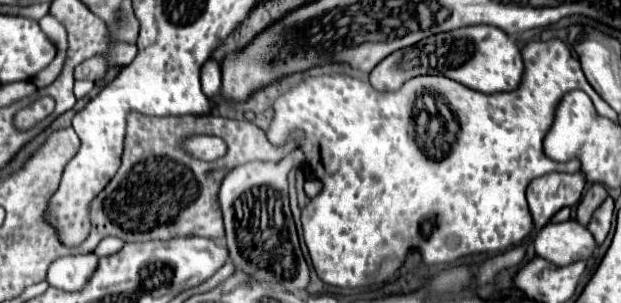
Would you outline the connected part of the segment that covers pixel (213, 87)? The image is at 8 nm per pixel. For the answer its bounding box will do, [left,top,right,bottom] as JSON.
[201,58,221,98]

